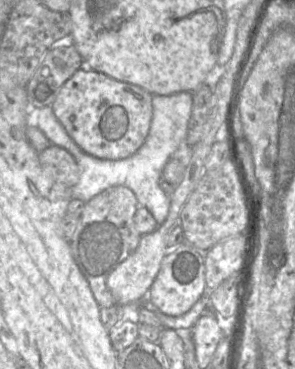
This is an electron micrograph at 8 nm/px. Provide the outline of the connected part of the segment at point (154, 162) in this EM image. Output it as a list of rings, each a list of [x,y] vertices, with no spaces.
[[[179,92],[166,96],[152,95],[152,120],[144,143],[133,155],[119,160],[101,159],[84,152],[56,118],[51,105],[40,108],[37,127],[51,144],[66,149],[75,158],[80,170],[80,178],[71,188],[73,198],[87,202],[109,187],[126,186],[133,191],[139,204],[152,214],[158,225],[161,225],[165,222],[171,205],[170,196],[160,186],[162,171],[180,145],[186,143],[192,103],[191,92]]]

